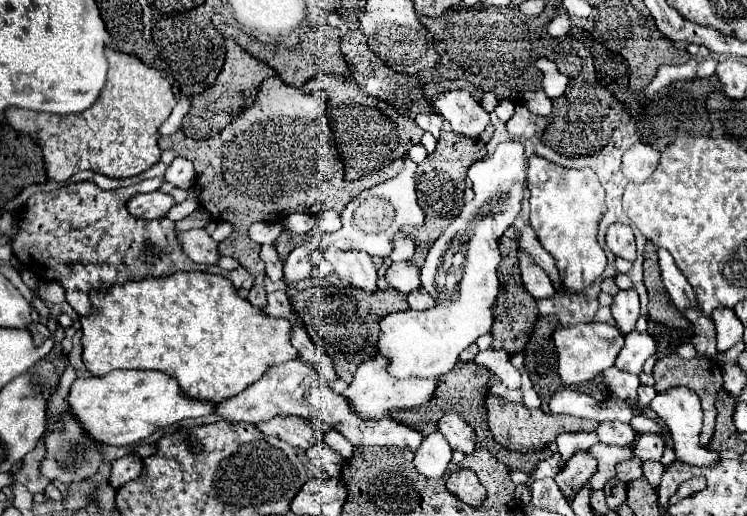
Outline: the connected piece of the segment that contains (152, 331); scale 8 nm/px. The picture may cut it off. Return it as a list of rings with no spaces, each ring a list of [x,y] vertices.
[[[178,273],[178,275],[170,275],[166,279],[140,279],[136,283],[126,283],[126,285],[114,285],[108,291],[92,291],[90,293],[94,311],[88,317],[82,317],[82,345],[84,345],[84,353],[82,353],[82,361],[86,365],[86,369],[92,375],[106,375],[114,369],[146,369],[146,371],[160,371],[166,373],[170,377],[174,377],[182,389],[182,393],[190,399],[200,399],[200,401],[210,401],[210,403],[220,403],[228,397],[238,395],[240,391],[244,391],[250,383],[258,381],[266,369],[270,369],[272,365],[290,361],[298,357],[298,351],[292,347],[290,337],[292,337],[292,325],[286,319],[276,319],[266,315],[262,309],[254,307],[250,301],[242,299],[236,291],[236,287],[232,285],[230,279],[226,279],[224,275],[210,275],[210,273]]]

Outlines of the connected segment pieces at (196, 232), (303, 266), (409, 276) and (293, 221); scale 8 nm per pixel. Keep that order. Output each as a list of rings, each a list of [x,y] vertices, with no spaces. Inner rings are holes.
[[[190,229],[184,233],[178,233],[178,241],[182,243],[182,249],[194,263],[218,265],[220,261],[218,243],[204,229]]]
[[[306,243],[304,247],[296,247],[284,263],[284,279],[286,281],[300,281],[310,275],[310,255],[316,249],[314,243]]]
[[[402,261],[402,263],[394,263],[388,273],[386,279],[390,283],[390,287],[394,287],[396,291],[402,293],[410,293],[414,289],[420,287],[420,269],[412,263],[412,261]]]
[[[292,213],[284,219],[284,227],[290,229],[292,233],[306,233],[310,229],[316,227],[316,217],[310,217],[310,215],[302,215],[302,213]]]

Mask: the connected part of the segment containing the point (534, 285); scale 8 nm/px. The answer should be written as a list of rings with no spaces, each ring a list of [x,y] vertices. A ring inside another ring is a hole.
[[[518,249],[518,259],[520,259],[520,271],[522,271],[522,281],[524,281],[524,287],[528,289],[528,293],[534,297],[534,299],[550,299],[556,289],[550,281],[550,277],[544,273],[542,267],[538,267],[534,263],[534,259],[524,253],[522,249]]]

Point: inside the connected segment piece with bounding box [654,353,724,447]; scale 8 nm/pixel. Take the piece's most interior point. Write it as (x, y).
(703, 376)

